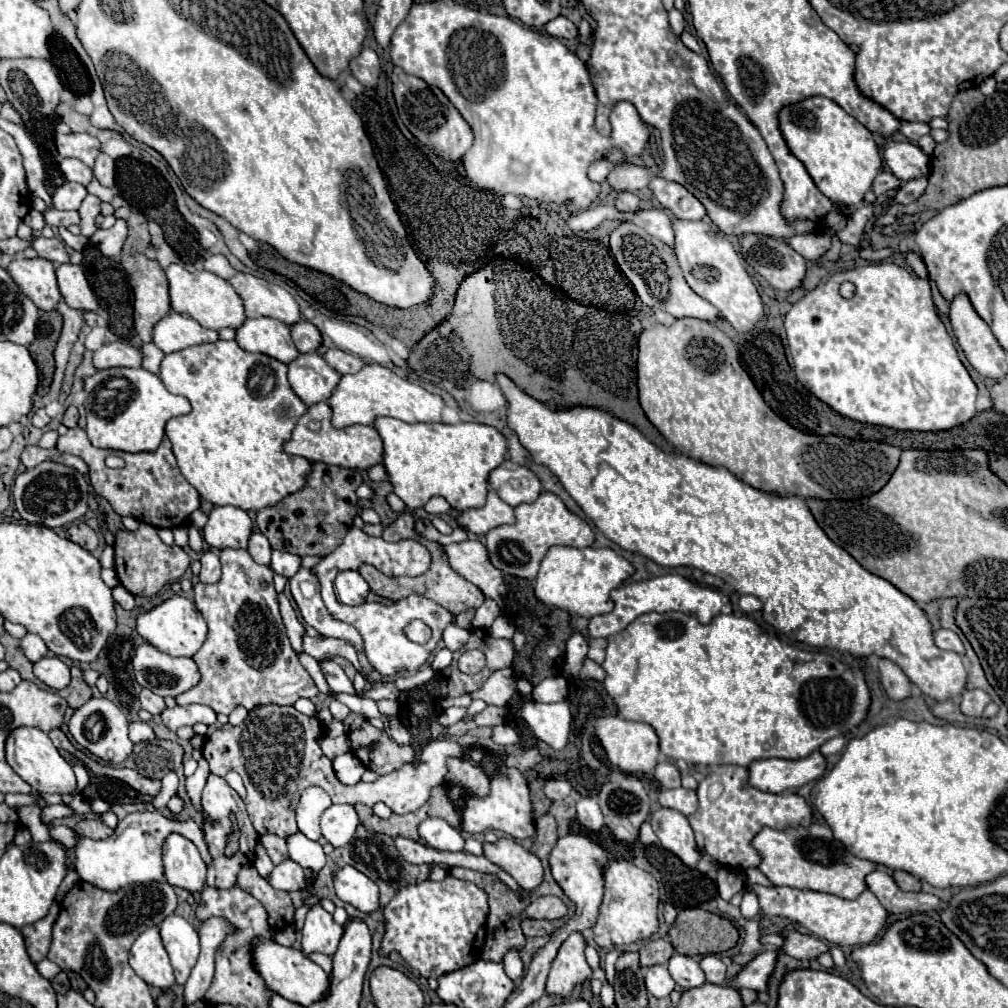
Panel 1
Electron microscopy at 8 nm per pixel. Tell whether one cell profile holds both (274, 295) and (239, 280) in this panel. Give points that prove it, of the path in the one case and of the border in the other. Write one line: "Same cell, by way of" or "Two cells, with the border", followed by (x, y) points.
Same cell, by way of (257, 290)

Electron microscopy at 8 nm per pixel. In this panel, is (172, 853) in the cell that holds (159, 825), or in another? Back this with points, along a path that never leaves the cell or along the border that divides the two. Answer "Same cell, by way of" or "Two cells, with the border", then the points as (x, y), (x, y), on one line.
Two cells, with the border (164, 879), (162, 845), (165, 838), (172, 833), (179, 833), (181, 836), (191, 839), (193, 844), (199, 849), (206, 865), (208, 865)

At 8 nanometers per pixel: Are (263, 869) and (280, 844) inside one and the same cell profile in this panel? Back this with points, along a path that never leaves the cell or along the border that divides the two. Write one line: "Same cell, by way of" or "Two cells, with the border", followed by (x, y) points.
Two cells, with the border (259, 840), (263, 843), (264, 849), (267, 849), (268, 855), (271, 857), (271, 860), (273, 861), (274, 865)

